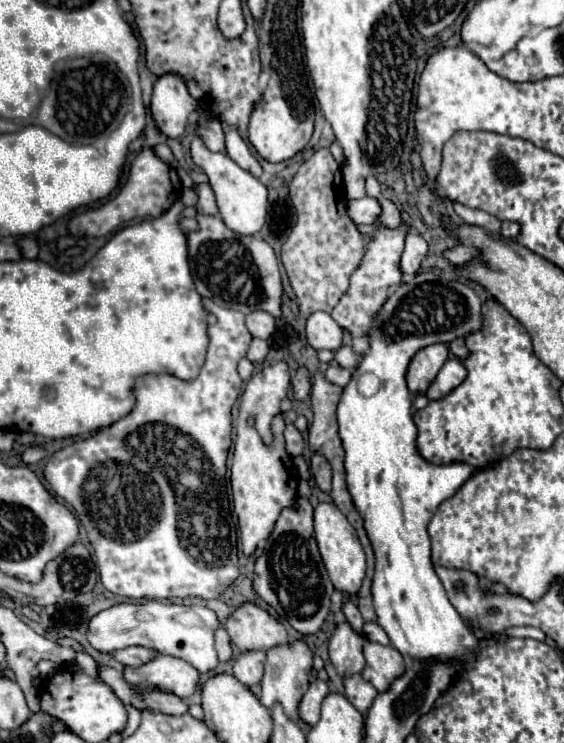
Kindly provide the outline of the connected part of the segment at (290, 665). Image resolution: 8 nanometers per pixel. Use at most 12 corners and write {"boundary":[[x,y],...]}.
{"boundary":[[302,640],[268,650],[262,706],[296,724],[312,652]]}

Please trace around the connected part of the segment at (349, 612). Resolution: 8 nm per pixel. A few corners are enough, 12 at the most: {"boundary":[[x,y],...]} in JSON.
{"boundary":[[354,602],[344,604],[344,616],[356,634],[362,634],[362,616]]}

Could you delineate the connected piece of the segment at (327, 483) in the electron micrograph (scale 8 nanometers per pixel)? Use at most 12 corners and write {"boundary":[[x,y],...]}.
{"boundary":[[312,454],[310,470],[318,488],[332,490],[328,460]]}

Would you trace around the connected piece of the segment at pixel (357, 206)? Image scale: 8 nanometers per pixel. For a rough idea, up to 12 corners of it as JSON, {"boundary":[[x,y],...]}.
{"boundary":[[370,196],[348,202],[356,224],[374,224],[382,208]]}

